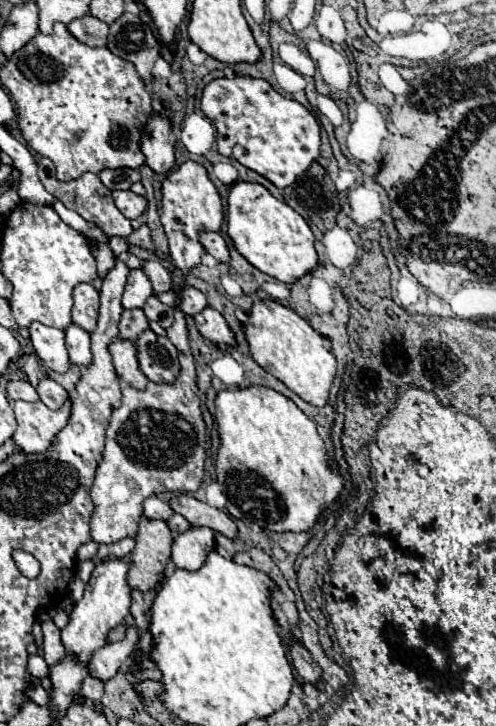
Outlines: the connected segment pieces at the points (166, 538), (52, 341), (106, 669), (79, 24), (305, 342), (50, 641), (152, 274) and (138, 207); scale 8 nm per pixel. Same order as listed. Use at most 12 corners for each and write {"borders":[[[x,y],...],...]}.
{"borders":[[[142,516],[128,582],[148,592],[162,580],[172,532]],[[32,322],[30,340],[44,368],[68,372],[66,332]],[[126,628],[122,642],[108,642],[92,654],[88,674],[110,680],[128,660],[138,628]],[[82,16],[68,30],[88,46],[106,46],[108,24]],[[270,298],[248,314],[252,358],[304,402],[326,406],[328,340]],[[44,620],[44,660],[54,666],[68,656],[60,628]],[[150,260],[142,266],[156,294],[172,288],[170,272]],[[114,190],[118,210],[130,220],[148,208],[144,196],[132,190]]]}

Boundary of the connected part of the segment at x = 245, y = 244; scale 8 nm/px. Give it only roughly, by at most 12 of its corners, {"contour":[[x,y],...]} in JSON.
{"contour":[[262,184],[228,194],[228,234],[292,284],[318,266],[308,222]]}

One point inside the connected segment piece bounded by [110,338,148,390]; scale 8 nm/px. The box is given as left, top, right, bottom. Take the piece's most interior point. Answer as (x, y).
(124, 352)

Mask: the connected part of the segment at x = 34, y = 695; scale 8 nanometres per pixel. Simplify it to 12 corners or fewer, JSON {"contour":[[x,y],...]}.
{"contour":[[30,686],[30,700],[40,706],[50,702],[42,686]]}

